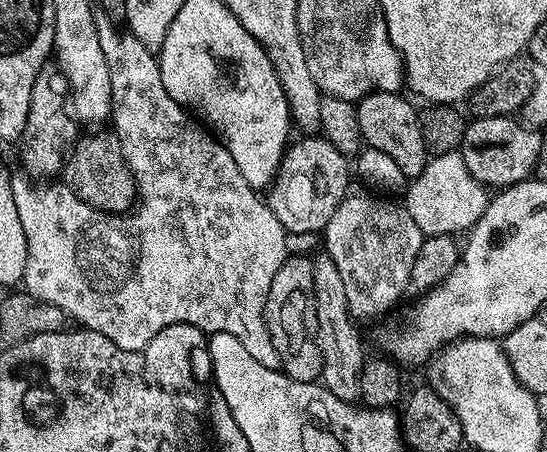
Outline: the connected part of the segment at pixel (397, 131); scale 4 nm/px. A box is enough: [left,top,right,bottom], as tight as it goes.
[356,93,431,179]

